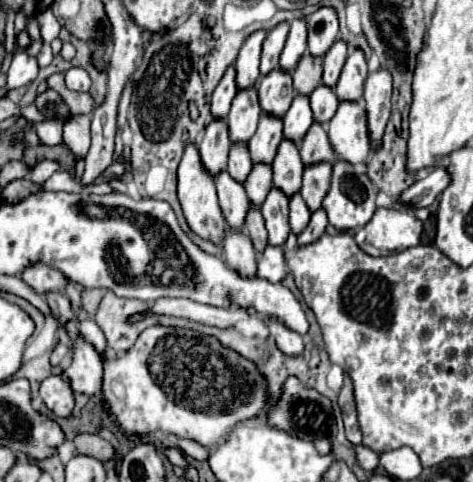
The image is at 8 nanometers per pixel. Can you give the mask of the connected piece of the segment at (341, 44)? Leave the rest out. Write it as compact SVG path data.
M338 38L332 44L332 50L328 50L328 54L324 54L324 76L322 76L322 84L336 86L346 56L348 56L348 44L342 38Z

